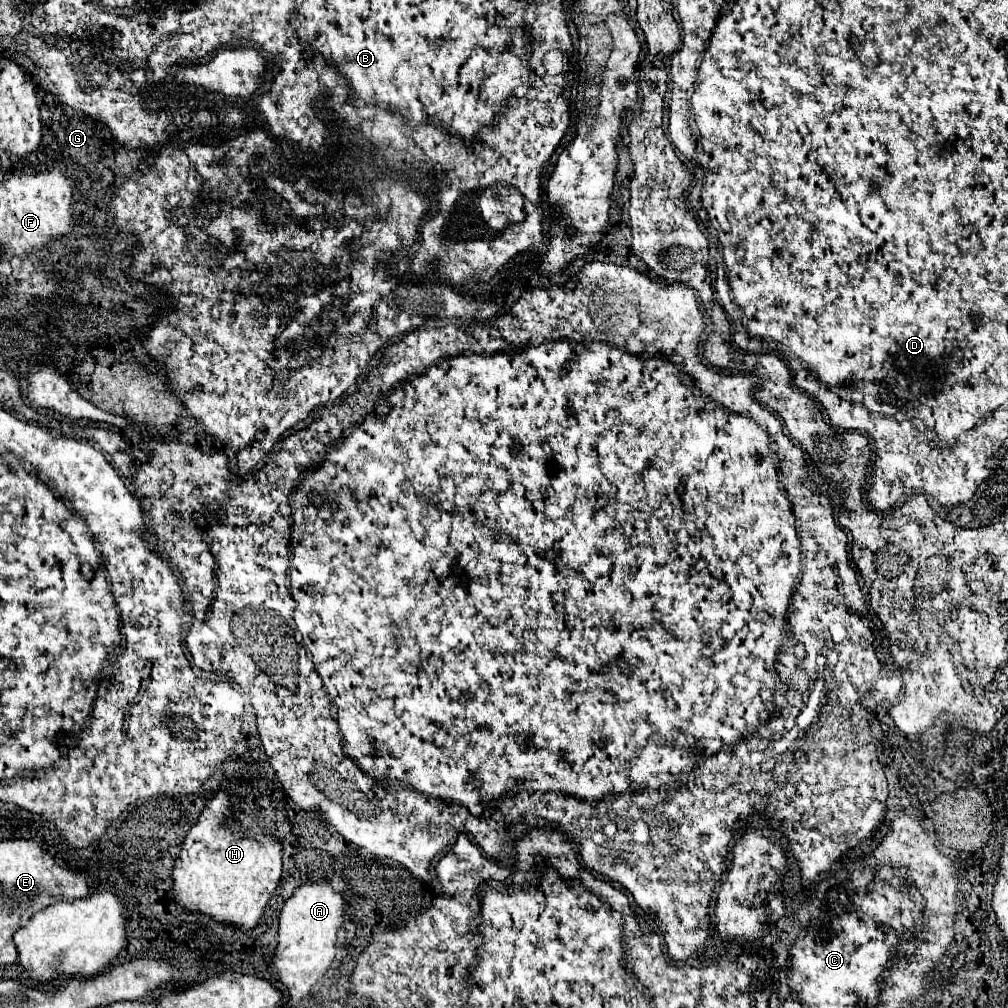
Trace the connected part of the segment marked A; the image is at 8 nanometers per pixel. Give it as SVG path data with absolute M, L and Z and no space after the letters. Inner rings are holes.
M319 881L319 883L305 883L295 889L295 893L285 901L283 911L279 915L279 945L275 949L275 967L279 973L281 983L289 991L289 1005L297 1005L317 983L321 975L327 973L331 961L335 959L335 939L337 931L343 923L343 895L331 887L329 881Z

